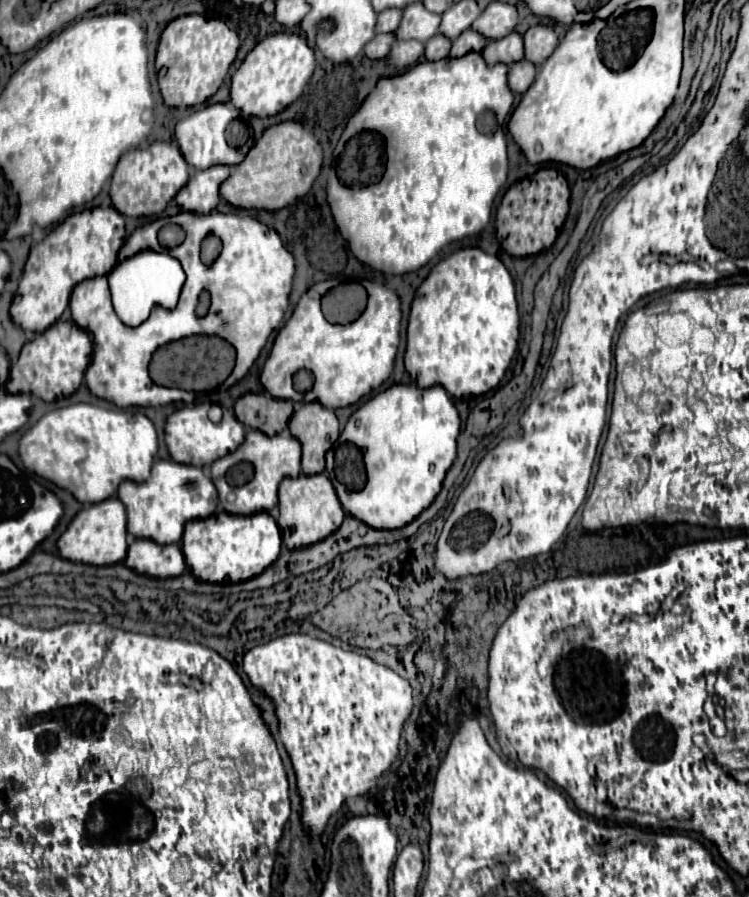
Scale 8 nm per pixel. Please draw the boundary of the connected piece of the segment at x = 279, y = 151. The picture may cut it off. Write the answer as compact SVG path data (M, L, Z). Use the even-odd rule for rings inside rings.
M283 121L265 129L263 137L249 149L249 155L237 167L231 167L229 179L221 185L221 197L241 209L277 211L309 193L321 163L323 149L315 135L297 121Z

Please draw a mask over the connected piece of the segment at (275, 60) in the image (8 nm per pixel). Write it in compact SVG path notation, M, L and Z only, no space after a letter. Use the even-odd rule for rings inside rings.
M275 33L259 41L231 79L231 103L247 117L271 117L289 107L315 69L313 49L295 33Z

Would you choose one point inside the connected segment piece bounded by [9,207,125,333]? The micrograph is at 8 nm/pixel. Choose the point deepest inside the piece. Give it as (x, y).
(84, 246)

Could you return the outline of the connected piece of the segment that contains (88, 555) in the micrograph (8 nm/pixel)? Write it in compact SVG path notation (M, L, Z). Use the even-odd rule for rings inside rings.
M105 499L101 503L93 503L83 507L67 531L57 541L59 555L73 563L89 563L89 565L117 565L127 555L127 517L125 505L117 499Z

